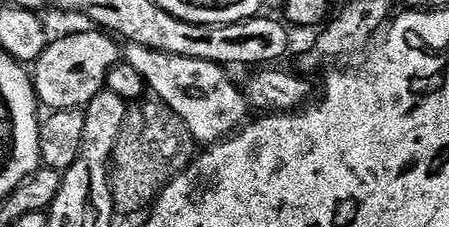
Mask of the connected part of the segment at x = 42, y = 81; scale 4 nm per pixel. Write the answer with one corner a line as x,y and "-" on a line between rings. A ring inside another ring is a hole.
95,28
88,31
88,34
71,34
56,42
55,39
48,41
45,52
33,64
35,97
48,106
48,111
84,108
91,98
105,90
108,72
120,65
120,43
106,32

